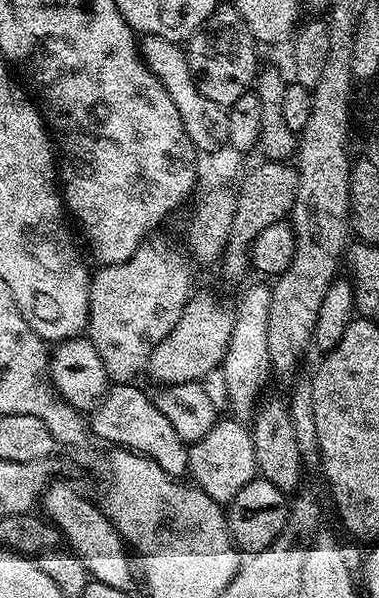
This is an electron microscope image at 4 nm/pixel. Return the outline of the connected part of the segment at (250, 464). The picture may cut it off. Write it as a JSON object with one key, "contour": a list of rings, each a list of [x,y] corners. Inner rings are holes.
{"contour":[[[234,417],[216,421],[215,426],[200,442],[190,443],[187,451],[187,468],[189,478],[200,490],[214,502],[230,504],[237,492],[245,488],[257,476],[259,465],[255,459],[255,449],[250,429]],[[235,421],[235,422],[234,422]],[[192,478],[192,479],[191,479]]]}

